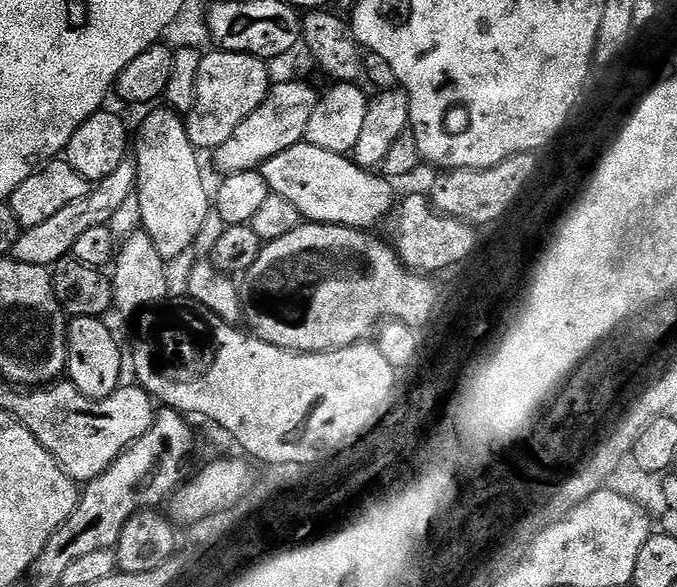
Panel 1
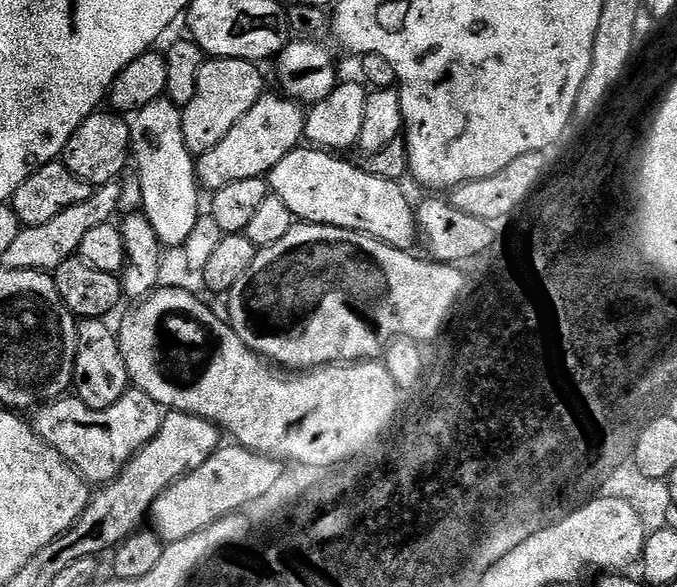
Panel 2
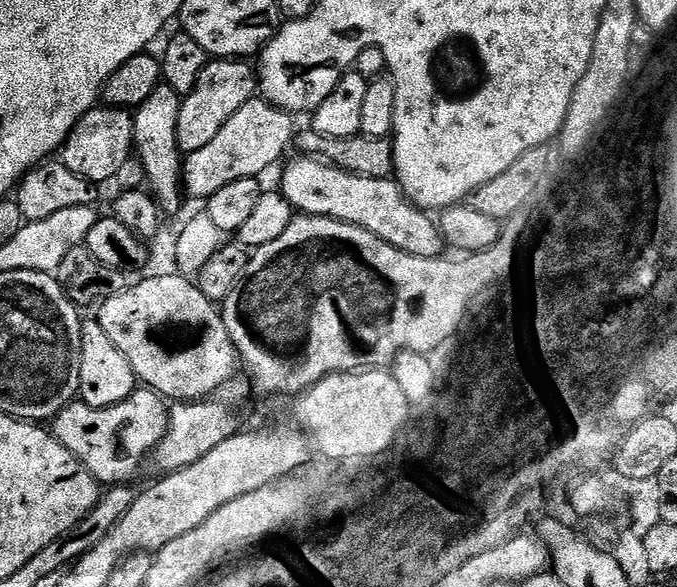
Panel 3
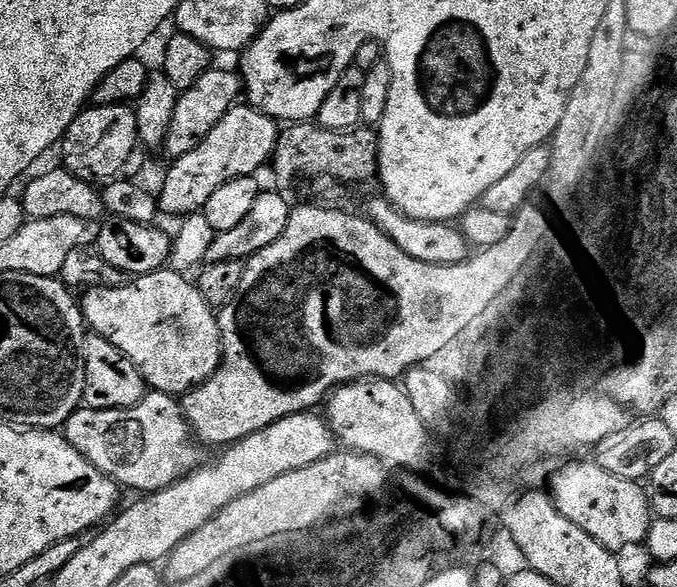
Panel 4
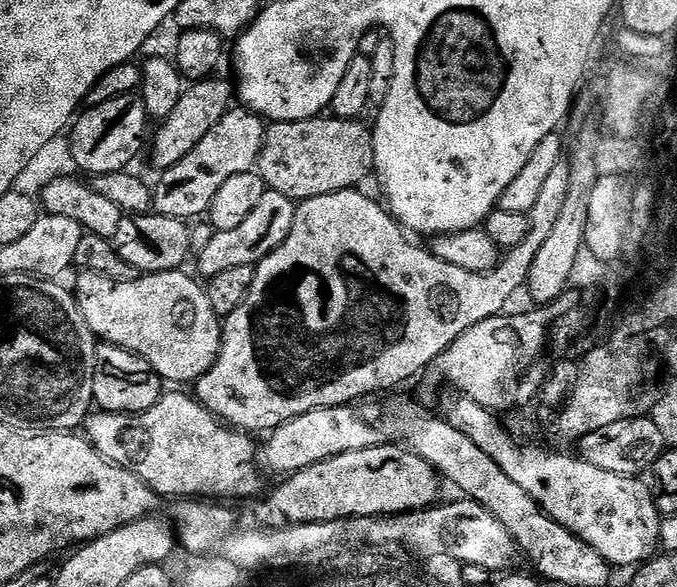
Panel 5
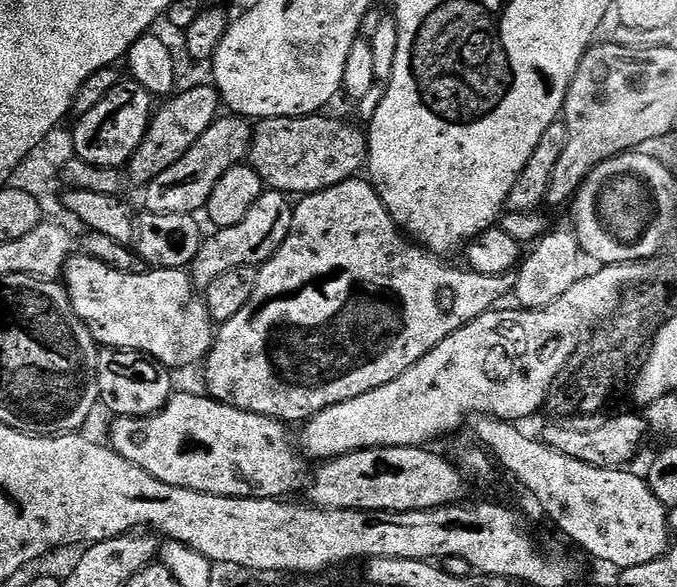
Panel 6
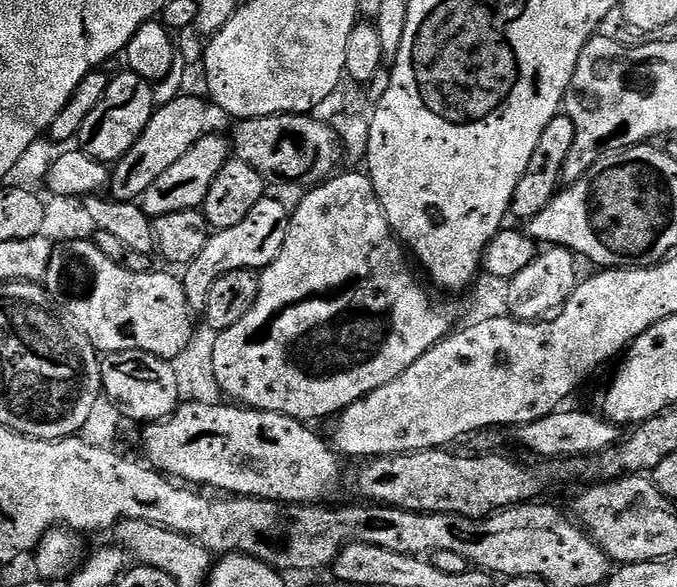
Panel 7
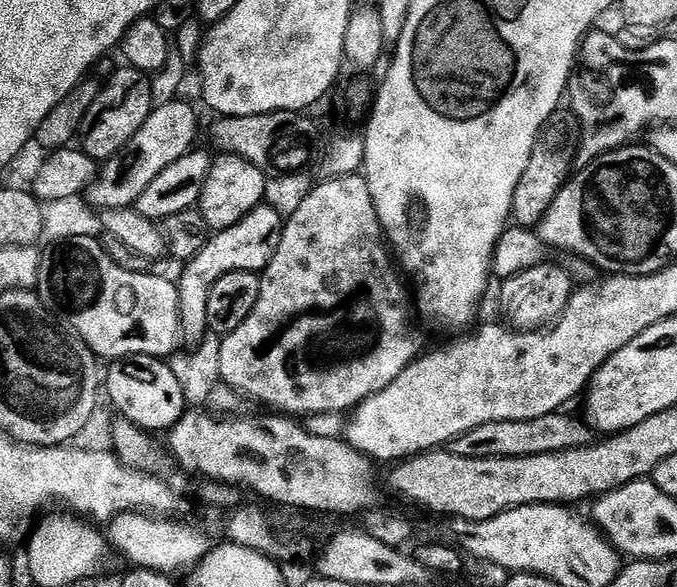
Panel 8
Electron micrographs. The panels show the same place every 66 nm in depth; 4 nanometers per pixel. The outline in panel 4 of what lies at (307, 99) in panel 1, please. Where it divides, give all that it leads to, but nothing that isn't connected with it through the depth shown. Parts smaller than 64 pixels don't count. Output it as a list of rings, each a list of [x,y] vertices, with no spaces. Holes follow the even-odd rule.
[[[247,102],[237,103],[222,122],[190,150],[190,154],[171,161],[172,169],[165,174],[164,185],[158,191],[159,211],[163,215],[165,212],[168,218],[185,218],[199,213],[218,186],[234,182],[234,178],[256,176],[259,168],[271,161],[280,134],[281,129],[271,116],[262,114]]]

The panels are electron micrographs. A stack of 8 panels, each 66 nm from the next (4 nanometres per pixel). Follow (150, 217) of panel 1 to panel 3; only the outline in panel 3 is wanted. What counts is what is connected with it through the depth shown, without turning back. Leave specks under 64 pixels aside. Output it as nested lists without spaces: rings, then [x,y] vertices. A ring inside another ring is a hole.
[[[160,83],[142,102],[142,106],[135,109],[132,121],[134,122],[133,147],[137,159],[143,162],[146,170],[147,183],[165,212],[176,212],[180,208],[180,196],[182,197],[183,161],[182,153],[177,146],[178,138],[178,114],[180,113],[181,97],[169,84]]]

